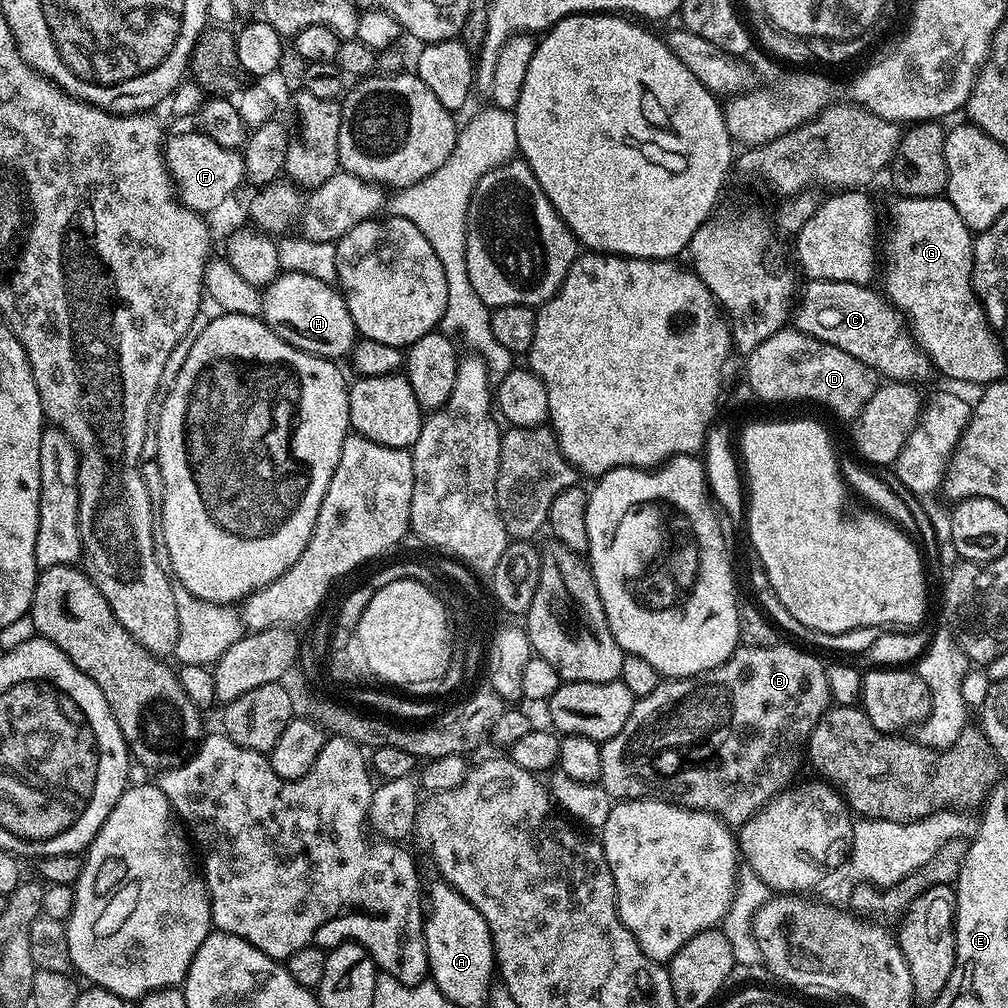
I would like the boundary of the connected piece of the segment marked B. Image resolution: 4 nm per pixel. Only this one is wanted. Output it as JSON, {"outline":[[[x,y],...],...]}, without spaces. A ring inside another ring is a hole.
{"outline":[[[781,642],[769,648],[737,647],[732,657],[709,672],[699,672],[696,676],[678,676],[661,679],[658,690],[639,697],[636,705],[630,710],[630,718],[626,718],[626,726],[614,738],[600,744],[602,754],[602,770],[599,785],[608,791],[613,801],[642,800],[645,798],[663,798],[669,802],[679,802],[685,808],[698,808],[702,812],[710,812],[720,817],[729,826],[745,824],[751,816],[756,815],[769,800],[779,792],[785,791],[797,779],[796,771],[800,768],[800,760],[805,759],[806,745],[814,726],[830,707],[828,683],[826,682],[826,664],[818,657],[811,656],[803,647],[791,648],[787,642]]]}

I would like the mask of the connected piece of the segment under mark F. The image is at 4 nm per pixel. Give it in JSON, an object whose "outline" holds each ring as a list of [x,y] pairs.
{"outline":[[[199,130],[184,132],[167,141],[166,159],[170,165],[172,179],[178,187],[179,199],[188,208],[201,214],[209,214],[220,208],[232,196],[232,191],[245,183],[244,158],[235,148],[218,146]]]}

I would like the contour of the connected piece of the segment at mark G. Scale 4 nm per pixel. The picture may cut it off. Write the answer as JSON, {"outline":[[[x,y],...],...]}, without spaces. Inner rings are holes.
{"outline":[[[900,196],[892,204],[892,209],[888,212],[888,233],[884,236],[884,241],[879,241],[878,256],[884,259],[884,288],[883,295],[892,307],[906,321],[907,327],[910,329],[911,335],[914,337],[920,351],[927,354],[928,359],[932,361],[932,367],[938,373],[949,376],[952,380],[961,380],[964,384],[980,384],[979,386],[987,386],[994,383],[995,380],[1001,379],[1005,375],[1004,372],[1004,352],[1000,349],[1000,344],[996,341],[997,333],[988,324],[986,314],[982,310],[980,300],[976,297],[976,291],[972,288],[972,245],[974,243],[974,234],[966,226],[966,222],[962,222],[962,214],[958,214],[958,210],[954,210],[954,206],[940,196]]]}

